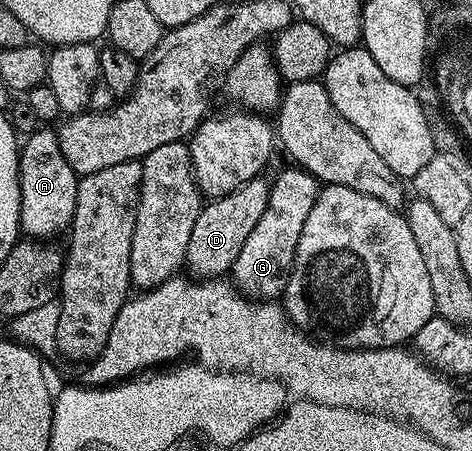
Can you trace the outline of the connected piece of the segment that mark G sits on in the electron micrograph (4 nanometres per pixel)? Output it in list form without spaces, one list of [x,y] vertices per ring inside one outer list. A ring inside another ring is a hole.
[[[295,165],[288,167],[276,180],[271,180],[266,213],[250,229],[250,237],[246,237],[246,245],[242,245],[242,253],[238,253],[238,261],[234,261],[230,272],[236,290],[252,300],[276,301],[283,296],[298,237],[302,237],[302,225],[306,225],[306,217],[320,195],[321,184],[310,172]]]

